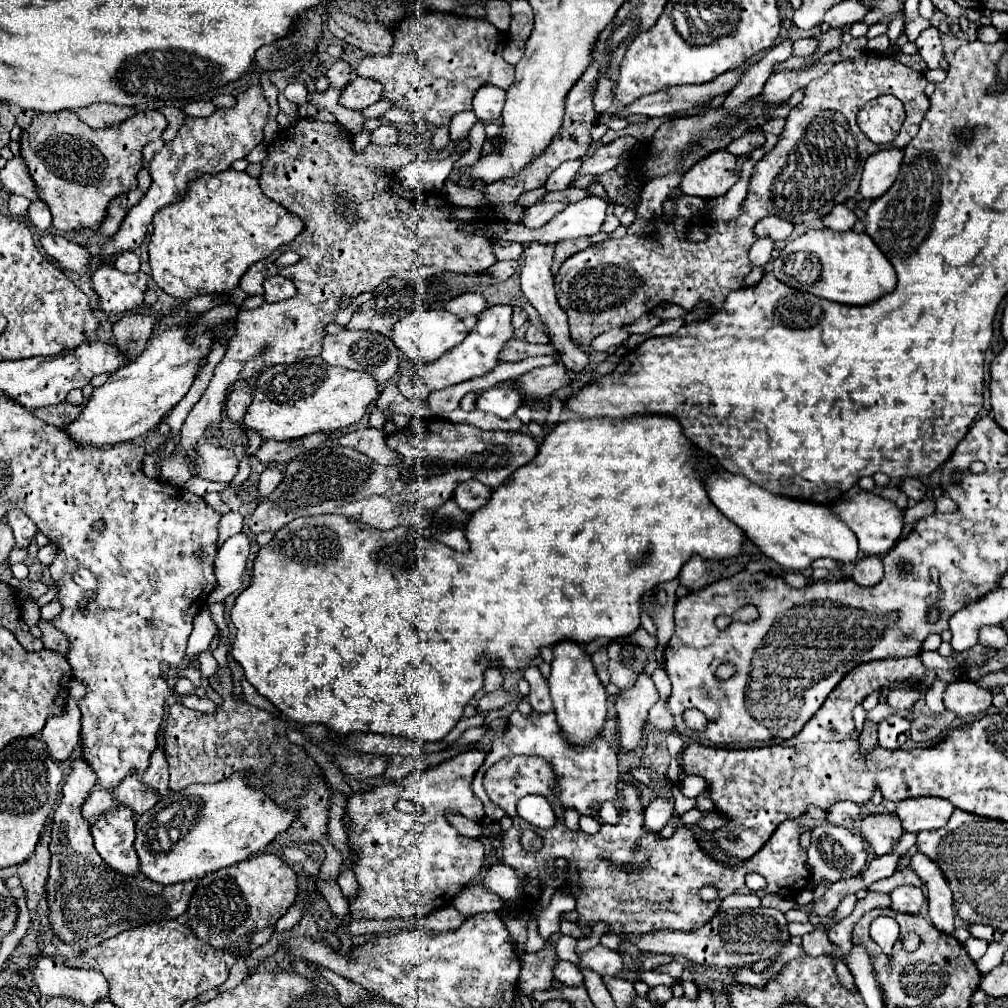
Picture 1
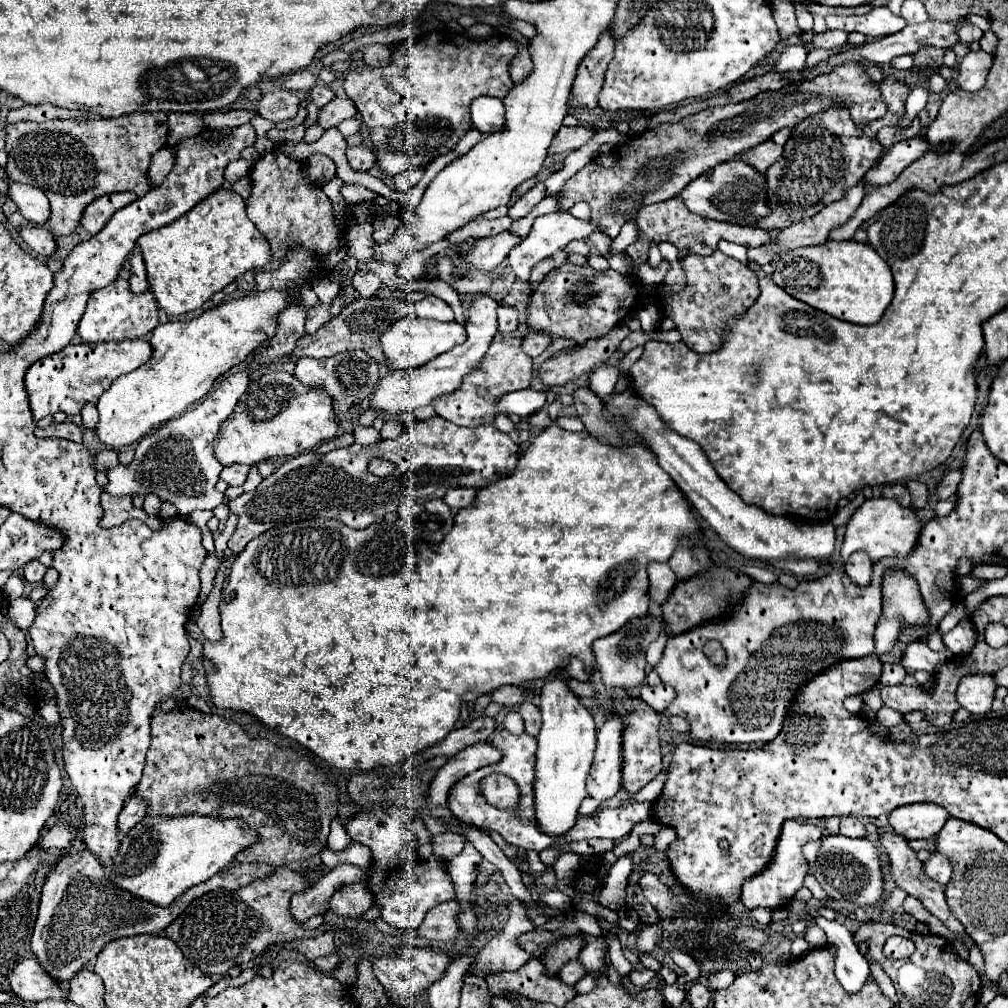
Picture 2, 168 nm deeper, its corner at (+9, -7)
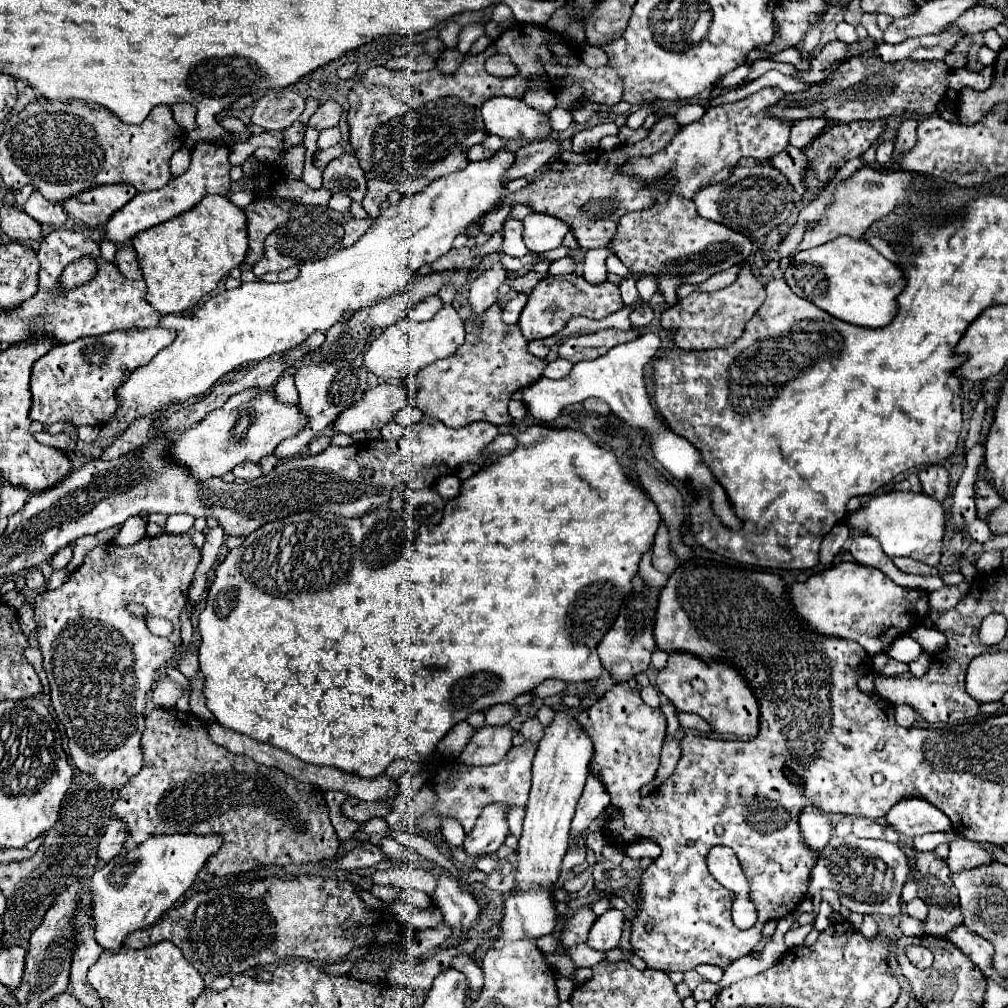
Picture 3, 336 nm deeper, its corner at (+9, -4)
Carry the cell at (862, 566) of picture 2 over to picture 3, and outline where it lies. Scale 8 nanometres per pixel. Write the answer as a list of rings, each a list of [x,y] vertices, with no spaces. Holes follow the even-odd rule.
[[[857,536],[849,548],[853,560],[861,566],[871,566],[881,570],[883,574],[887,574],[895,584],[899,586],[909,586],[909,588],[921,588],[925,592],[933,592],[933,590],[941,590],[947,584],[939,578],[939,576],[917,576],[917,574],[907,574],[901,572],[889,556],[885,556],[885,552],[881,552],[881,546],[877,544],[877,540],[873,540],[871,536]]]

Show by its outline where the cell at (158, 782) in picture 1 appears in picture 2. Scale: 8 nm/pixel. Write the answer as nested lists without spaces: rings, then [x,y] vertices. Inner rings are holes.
[[[131,797],[131,799],[125,803],[125,807],[121,809],[121,815],[119,815],[117,823],[119,823],[119,829],[121,829],[123,835],[127,835],[129,829],[135,827],[135,825],[145,817],[147,805],[141,805],[141,803],[145,803],[145,801],[141,801],[141,799],[137,799],[137,797]]]

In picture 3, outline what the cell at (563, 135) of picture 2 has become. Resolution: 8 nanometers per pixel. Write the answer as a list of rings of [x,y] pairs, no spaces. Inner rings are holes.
[[[547,138],[547,140],[535,140],[517,150],[517,164],[513,166],[513,172],[509,172],[509,180],[525,178],[525,176],[537,176],[547,162],[551,162],[561,152],[561,140]]]

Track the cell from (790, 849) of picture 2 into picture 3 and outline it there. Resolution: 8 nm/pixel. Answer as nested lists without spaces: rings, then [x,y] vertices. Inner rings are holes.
[[[803,812],[799,816],[799,830],[803,834],[805,846],[813,852],[821,852],[831,840],[831,822],[823,812]]]

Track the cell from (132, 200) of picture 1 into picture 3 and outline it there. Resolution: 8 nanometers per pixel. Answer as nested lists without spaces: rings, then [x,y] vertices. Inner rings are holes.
[[[109,184],[109,188],[93,188],[93,192],[83,192],[81,196],[75,196],[73,200],[67,200],[63,204],[65,212],[71,214],[73,218],[77,218],[79,222],[83,222],[89,228],[97,228],[97,226],[105,226],[107,220],[121,208],[125,206],[133,196],[137,194],[137,190],[131,184]]]

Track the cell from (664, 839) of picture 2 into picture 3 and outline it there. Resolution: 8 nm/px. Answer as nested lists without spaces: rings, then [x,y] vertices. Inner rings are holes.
[[[639,840],[627,846],[627,854],[631,858],[657,858],[661,854],[661,846],[653,840]]]

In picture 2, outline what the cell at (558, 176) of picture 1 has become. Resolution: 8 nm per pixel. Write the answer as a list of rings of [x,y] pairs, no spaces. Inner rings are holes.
[[[537,183],[535,187],[531,187],[529,193],[525,193],[517,203],[513,203],[513,205],[509,207],[509,213],[507,213],[509,219],[511,219],[511,221],[517,221],[517,219],[525,217],[543,197],[545,197],[545,187],[543,187],[543,183]]]

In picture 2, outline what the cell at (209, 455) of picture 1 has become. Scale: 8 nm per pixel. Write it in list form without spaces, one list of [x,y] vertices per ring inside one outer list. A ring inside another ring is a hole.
[[[231,465],[231,467],[225,467],[221,471],[221,479],[227,481],[227,485],[243,485],[245,479],[247,479],[247,473],[249,473],[249,467],[245,467],[245,465]]]

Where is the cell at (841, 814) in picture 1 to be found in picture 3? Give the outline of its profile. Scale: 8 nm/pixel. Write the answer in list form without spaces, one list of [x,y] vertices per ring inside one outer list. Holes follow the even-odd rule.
[[[855,818],[853,834],[857,838],[883,838],[883,826],[871,818]]]

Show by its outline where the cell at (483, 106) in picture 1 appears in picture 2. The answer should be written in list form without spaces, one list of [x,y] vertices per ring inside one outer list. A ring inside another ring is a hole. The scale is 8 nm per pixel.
[[[479,97],[471,105],[471,117],[475,129],[483,135],[491,135],[505,123],[505,105],[497,97]]]

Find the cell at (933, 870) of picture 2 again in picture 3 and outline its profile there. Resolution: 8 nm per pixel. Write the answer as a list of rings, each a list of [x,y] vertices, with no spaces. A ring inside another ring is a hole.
[[[959,838],[957,842],[953,842],[949,846],[947,866],[955,874],[955,872],[963,872],[967,868],[973,868],[977,864],[987,864],[991,860],[993,860],[991,854],[987,854],[985,850],[981,850],[977,842],[969,842],[965,838]]]

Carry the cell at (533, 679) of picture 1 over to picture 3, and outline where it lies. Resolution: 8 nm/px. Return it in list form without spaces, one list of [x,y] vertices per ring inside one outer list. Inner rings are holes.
[[[537,716],[533,718],[527,718],[521,726],[521,734],[525,736],[525,740],[531,740],[531,742],[539,742],[541,736],[543,736],[543,724],[539,722]]]

